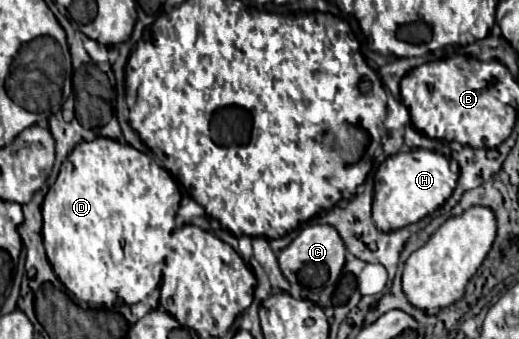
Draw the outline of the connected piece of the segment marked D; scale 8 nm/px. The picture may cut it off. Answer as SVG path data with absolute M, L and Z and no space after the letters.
M102 136L93 141L83 141L71 151L57 181L47 191L41 209L47 257L65 289L81 301L109 309L119 303L135 305L151 293L151 287L157 287L167 255L167 243L175 227L193 225L203 229L201 223L209 222L211 218L187 193L187 189L181 184L177 187L171 175L149 155L133 149L128 143Z

